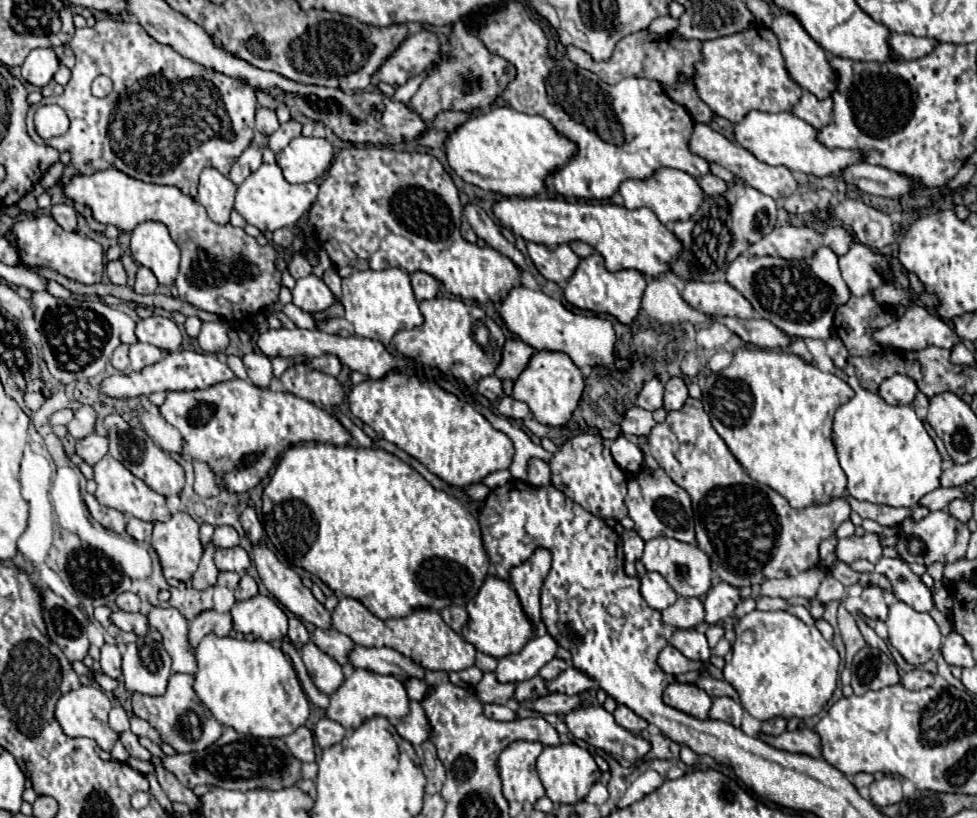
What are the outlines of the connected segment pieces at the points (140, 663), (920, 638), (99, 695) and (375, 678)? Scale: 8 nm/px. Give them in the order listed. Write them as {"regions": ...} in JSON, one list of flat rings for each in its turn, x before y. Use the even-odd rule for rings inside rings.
{"regions":[[[143,636,123,654,125,690,145,696,163,696,171,676,171,656,161,642]],[[895,602,887,618,889,642,915,668,933,658,941,644,941,632,929,614,915,612,905,602]],[[81,686,77,690,71,690,71,692,63,694,57,700,55,718,61,724,65,736,71,736,71,738,77,738,77,736,93,738,103,750,111,752,113,744,117,742,117,734,107,724,109,710,111,710,111,702,109,702,109,698,105,696,105,692,101,688,97,688,97,686]],[[357,668,349,678,343,680,343,684,337,688,335,694,331,694,329,708,325,710,327,718,339,722,345,730,355,730,363,724,363,720,373,716,383,716,389,720,399,720,409,712,409,700,405,686,395,676,381,676,363,668]]]}

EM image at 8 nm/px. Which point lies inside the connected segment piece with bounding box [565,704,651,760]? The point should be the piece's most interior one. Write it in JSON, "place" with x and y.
{"place":[594,724]}

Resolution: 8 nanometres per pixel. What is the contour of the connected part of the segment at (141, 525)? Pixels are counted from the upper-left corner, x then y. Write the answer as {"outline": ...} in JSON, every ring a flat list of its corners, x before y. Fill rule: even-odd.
{"outline":[[127,518,127,534,131,538,135,538,137,542,147,542,151,538,151,530,153,530,151,522,143,522,143,520,137,520,137,518]]}

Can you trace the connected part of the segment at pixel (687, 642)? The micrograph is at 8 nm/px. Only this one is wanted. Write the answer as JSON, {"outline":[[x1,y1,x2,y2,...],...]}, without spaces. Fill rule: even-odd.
{"outline":[[675,630,669,644,673,644,679,652,683,652,683,656,687,656,689,660,695,660,695,662,709,660,709,646,703,632]]}

